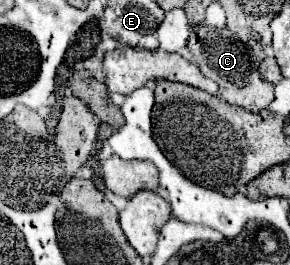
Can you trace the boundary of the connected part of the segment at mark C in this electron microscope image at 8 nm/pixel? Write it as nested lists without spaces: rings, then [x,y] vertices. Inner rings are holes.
[[[212,28],[212,32],[200,30],[198,34],[190,34],[188,48],[192,52],[194,64],[200,66],[200,70],[220,86],[220,96],[226,102],[234,106],[242,106],[252,112],[268,108],[268,104],[274,98],[274,86],[260,78],[258,64],[250,48],[242,40],[238,42],[238,38],[232,38],[232,32],[216,30],[216,28]]]

